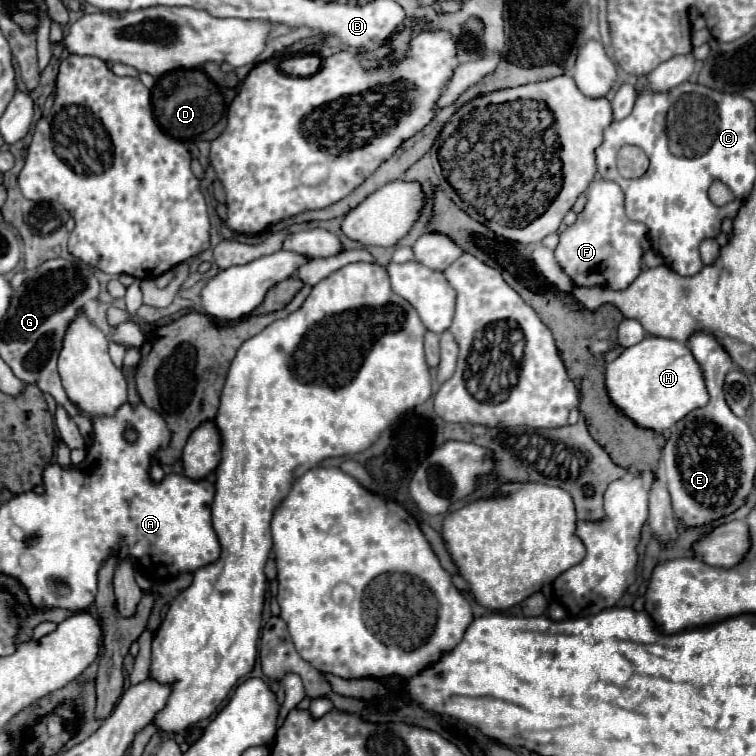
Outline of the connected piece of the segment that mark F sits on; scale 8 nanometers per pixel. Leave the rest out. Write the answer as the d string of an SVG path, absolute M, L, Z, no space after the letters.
M595 179L587 189L587 205L579 213L577 223L559 235L555 259L577 287L605 285L611 289L625 289L641 271L643 249L649 247L647 227L635 223L625 215L623 191L617 183Z

